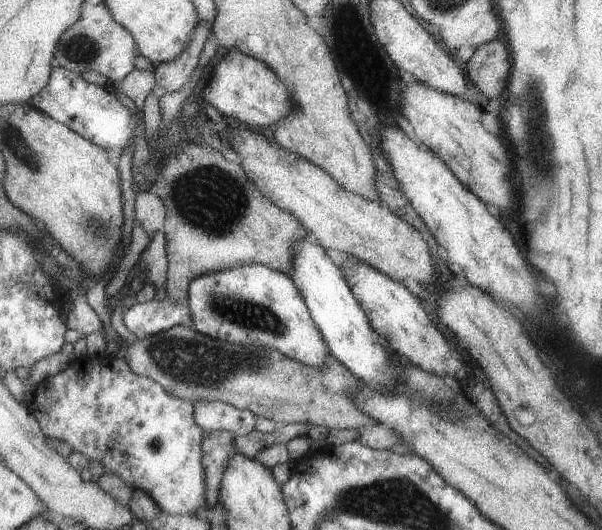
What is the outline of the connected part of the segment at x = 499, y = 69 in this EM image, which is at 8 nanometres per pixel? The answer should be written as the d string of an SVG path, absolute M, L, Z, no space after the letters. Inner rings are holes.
M493 38L489 44L467 52L465 60L467 76L477 84L479 92L489 98L499 98L509 76L509 54L505 44Z

